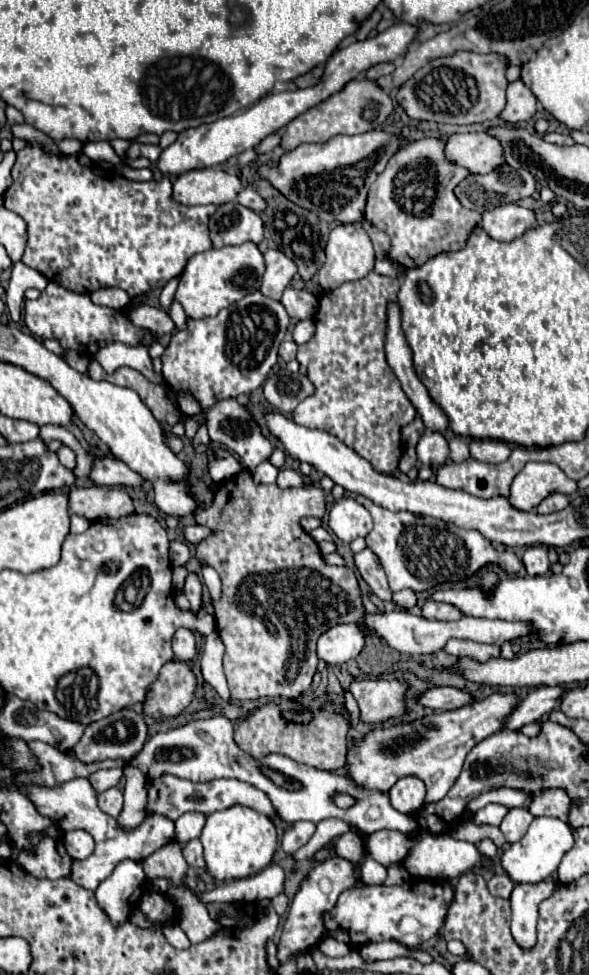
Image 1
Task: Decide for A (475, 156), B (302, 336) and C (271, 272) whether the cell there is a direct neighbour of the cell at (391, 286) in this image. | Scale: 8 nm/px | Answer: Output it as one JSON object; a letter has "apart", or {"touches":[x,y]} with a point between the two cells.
{"A":"apart","B":{"touches":[313,335]},"C":"apart"}

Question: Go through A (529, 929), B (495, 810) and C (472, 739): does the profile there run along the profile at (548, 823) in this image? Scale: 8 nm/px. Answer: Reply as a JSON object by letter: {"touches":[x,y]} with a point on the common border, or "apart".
{"A":{"touches":[535,883]},"B":"apart","C":"apart"}

